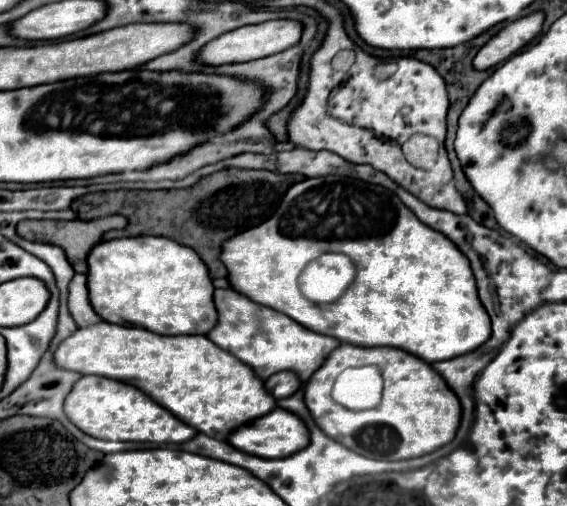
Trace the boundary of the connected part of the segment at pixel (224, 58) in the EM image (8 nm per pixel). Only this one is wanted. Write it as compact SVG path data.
M271 20L271 22L255 24L255 26L241 26L237 30L231 30L223 36L211 40L209 44L205 44L197 54L197 62L205 64L205 66L249 62L249 60L257 60L257 58L265 58L265 56L283 52L289 46L297 44L299 38L301 38L301 24L295 20Z

